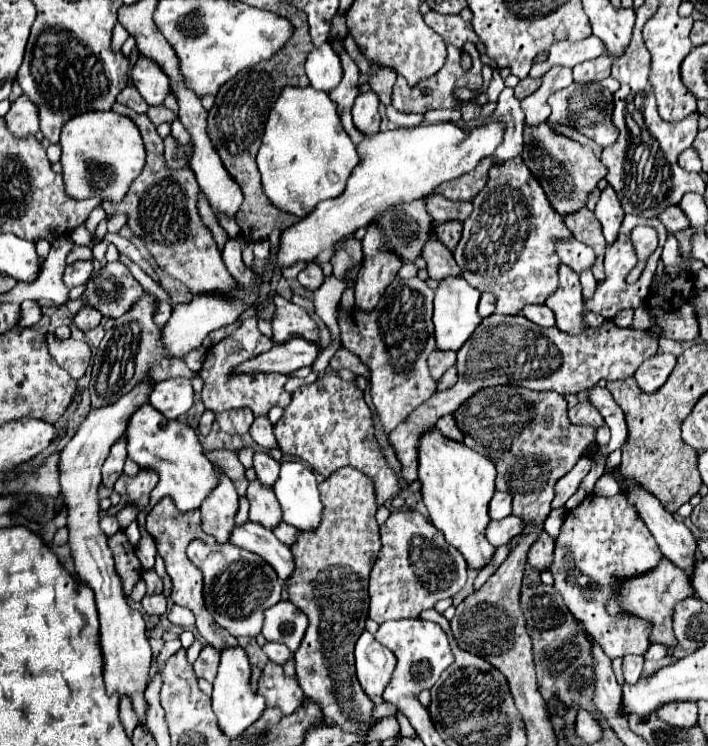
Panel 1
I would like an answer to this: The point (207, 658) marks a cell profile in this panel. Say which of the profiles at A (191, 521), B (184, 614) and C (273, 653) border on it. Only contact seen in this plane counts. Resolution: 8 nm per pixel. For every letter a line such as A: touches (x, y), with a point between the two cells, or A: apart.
A: touches (213, 648)
B: apart
C: apart

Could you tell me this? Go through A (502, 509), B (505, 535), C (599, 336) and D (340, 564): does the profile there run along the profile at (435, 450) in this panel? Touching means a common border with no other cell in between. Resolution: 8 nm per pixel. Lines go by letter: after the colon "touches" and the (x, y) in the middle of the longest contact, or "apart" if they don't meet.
A: touches (488, 506)
B: touches (487, 538)
C: touches (418, 453)
D: apart

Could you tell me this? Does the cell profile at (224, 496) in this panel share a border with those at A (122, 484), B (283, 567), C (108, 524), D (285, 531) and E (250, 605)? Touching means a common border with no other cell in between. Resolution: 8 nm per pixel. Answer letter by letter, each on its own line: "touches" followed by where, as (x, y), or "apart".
A: apart
B: touches (231, 532)
C: apart
D: apart
E: touches (222, 543)

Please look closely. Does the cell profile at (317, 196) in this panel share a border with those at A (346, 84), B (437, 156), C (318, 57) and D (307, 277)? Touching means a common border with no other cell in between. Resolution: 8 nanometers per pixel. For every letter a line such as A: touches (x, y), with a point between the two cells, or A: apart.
A: touches (339, 119)
B: touches (343, 190)
C: touches (317, 89)
D: apart

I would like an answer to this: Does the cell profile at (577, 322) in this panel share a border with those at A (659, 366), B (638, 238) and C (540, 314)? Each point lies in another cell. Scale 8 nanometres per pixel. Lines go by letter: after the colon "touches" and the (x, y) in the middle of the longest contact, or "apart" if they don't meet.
A: apart
B: apart
C: touches (552, 312)

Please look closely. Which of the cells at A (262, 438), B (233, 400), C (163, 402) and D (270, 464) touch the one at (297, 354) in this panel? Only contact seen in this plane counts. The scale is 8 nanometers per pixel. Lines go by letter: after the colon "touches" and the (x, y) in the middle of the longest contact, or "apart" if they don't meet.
A: apart
B: touches (259, 372)
C: apart
D: apart

